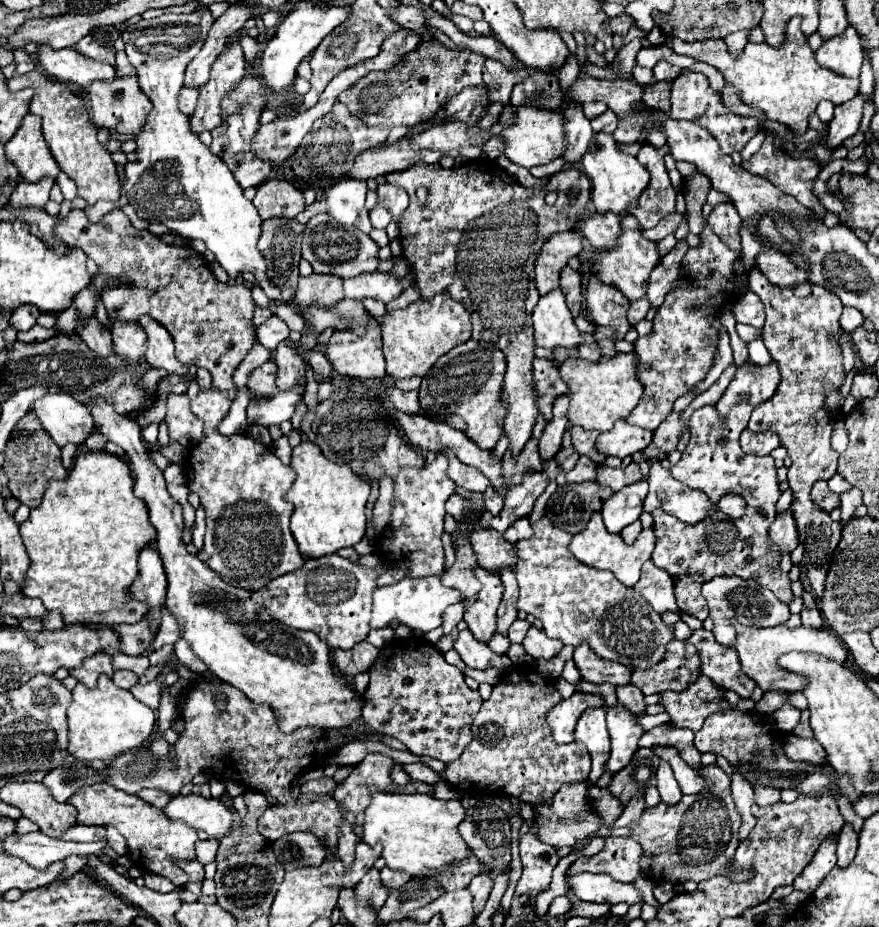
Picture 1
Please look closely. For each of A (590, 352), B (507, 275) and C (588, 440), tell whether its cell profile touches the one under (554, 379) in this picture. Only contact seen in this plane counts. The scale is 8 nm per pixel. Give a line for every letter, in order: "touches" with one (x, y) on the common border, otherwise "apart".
A: apart
B: touches (533, 386)
C: apart

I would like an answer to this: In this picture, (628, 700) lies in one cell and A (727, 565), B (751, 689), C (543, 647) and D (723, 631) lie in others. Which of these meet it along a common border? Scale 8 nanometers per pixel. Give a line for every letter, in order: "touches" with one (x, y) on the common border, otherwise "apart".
A: apart
B: apart
C: apart
D: apart

